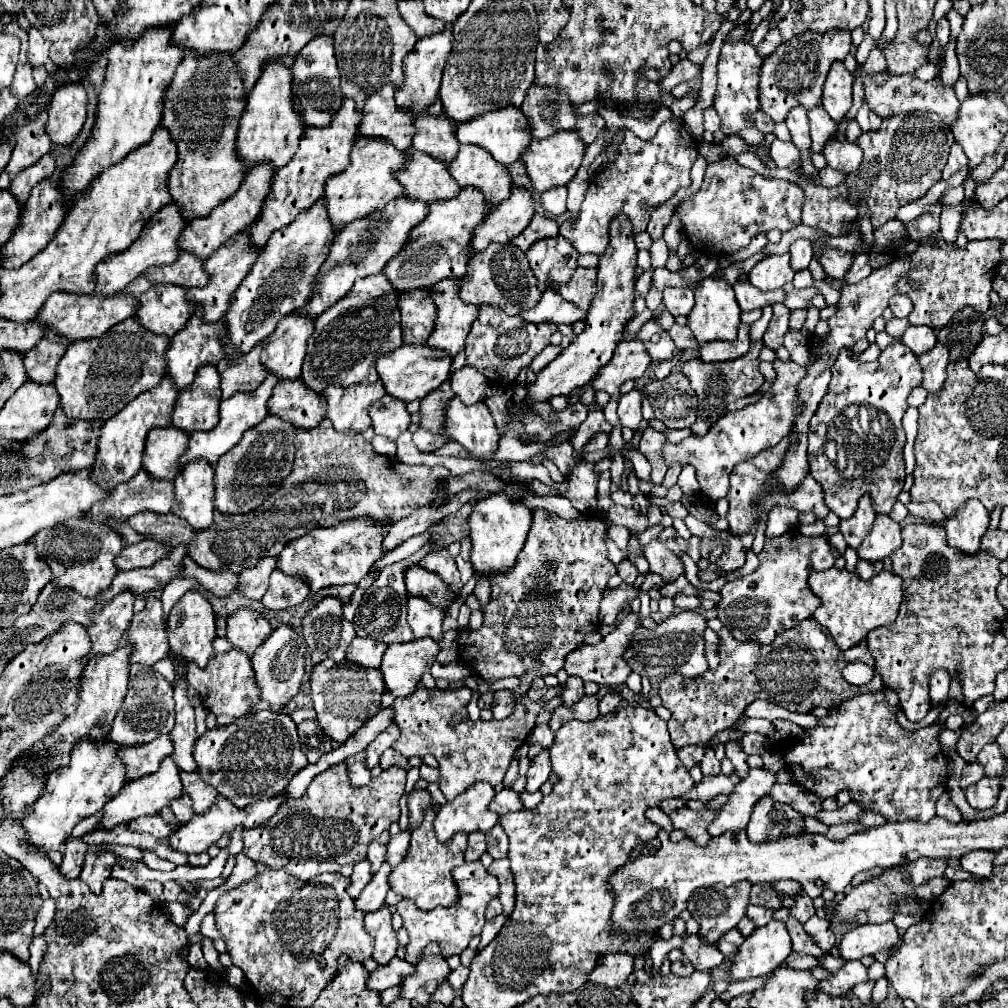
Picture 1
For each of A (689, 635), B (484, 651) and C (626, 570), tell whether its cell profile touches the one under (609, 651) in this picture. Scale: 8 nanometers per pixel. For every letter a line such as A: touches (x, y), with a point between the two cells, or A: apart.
A: touches (628, 647)
B: touches (568, 652)
C: apart

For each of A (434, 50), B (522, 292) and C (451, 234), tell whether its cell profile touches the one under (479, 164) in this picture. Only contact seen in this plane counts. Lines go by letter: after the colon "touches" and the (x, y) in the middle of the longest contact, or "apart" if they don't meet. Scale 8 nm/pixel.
A: apart
B: apart
C: touches (480, 191)

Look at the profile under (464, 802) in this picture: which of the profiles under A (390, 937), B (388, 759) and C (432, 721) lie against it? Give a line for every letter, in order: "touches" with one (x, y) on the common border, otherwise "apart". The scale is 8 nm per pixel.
A: apart
B: apart
C: touches (472, 785)

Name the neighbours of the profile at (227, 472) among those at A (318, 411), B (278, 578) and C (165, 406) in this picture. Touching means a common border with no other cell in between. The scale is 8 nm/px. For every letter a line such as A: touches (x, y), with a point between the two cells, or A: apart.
A: touches (284, 419)
B: apart
C: apart

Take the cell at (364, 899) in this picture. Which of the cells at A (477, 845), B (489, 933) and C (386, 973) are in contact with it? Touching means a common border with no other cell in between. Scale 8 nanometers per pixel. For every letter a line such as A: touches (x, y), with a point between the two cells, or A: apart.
A: apart
B: apart
C: apart

